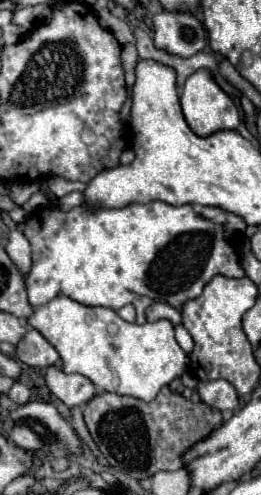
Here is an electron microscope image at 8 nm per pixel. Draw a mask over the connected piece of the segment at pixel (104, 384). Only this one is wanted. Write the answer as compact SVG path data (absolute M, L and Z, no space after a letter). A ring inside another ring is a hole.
M66 295L32 309L28 325L58 349L64 363L62 369L88 377L100 391L152 401L160 387L186 371L188 355L174 339L174 325L168 319L136 325L120 319L108 307L88 307Z

